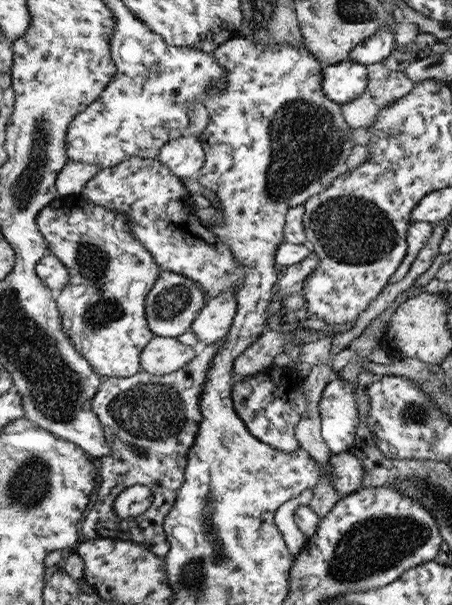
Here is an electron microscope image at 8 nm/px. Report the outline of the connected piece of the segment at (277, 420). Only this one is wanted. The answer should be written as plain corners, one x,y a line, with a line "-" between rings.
271,363
257,372
255,377
251,377
250,381
237,383
233,387
232,403
236,415
244,421
256,439
267,443
269,447
289,453
299,451
301,445
296,435
296,427
304,418
308,406
303,393
305,379
301,375
295,375
287,367
278,367

